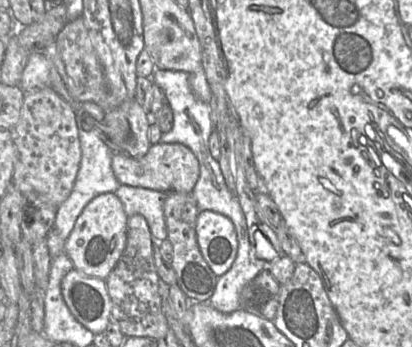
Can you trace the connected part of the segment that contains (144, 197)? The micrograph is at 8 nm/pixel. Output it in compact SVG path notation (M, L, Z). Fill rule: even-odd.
M121 184L115 194L122 202L128 217L140 214L146 219L153 242L167 239L168 234L164 216L166 193Z

